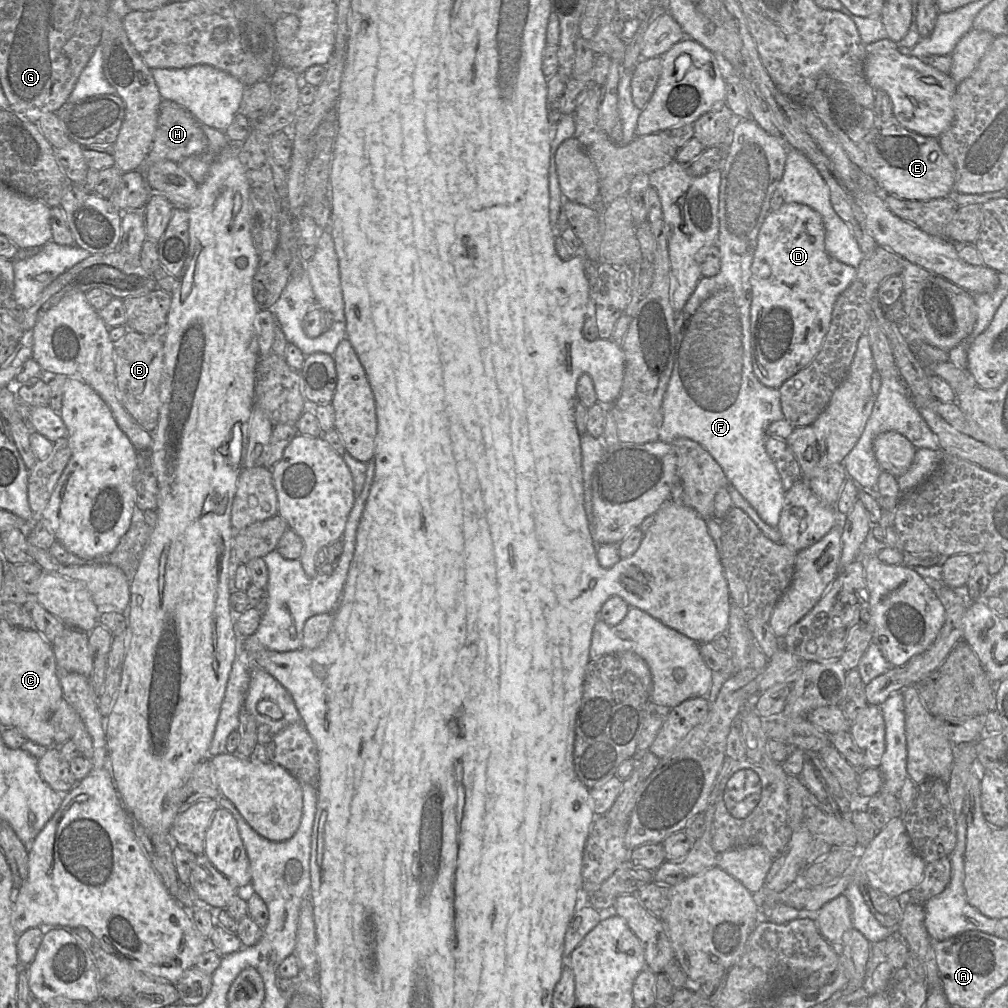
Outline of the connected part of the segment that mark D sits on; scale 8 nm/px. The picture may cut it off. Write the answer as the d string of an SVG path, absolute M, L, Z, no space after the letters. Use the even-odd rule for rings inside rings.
M783 203L763 221L751 264L750 305L753 372L765 386L779 388L819 352L837 297L853 282L857 268L831 257L825 249L820 214L800 203Z

